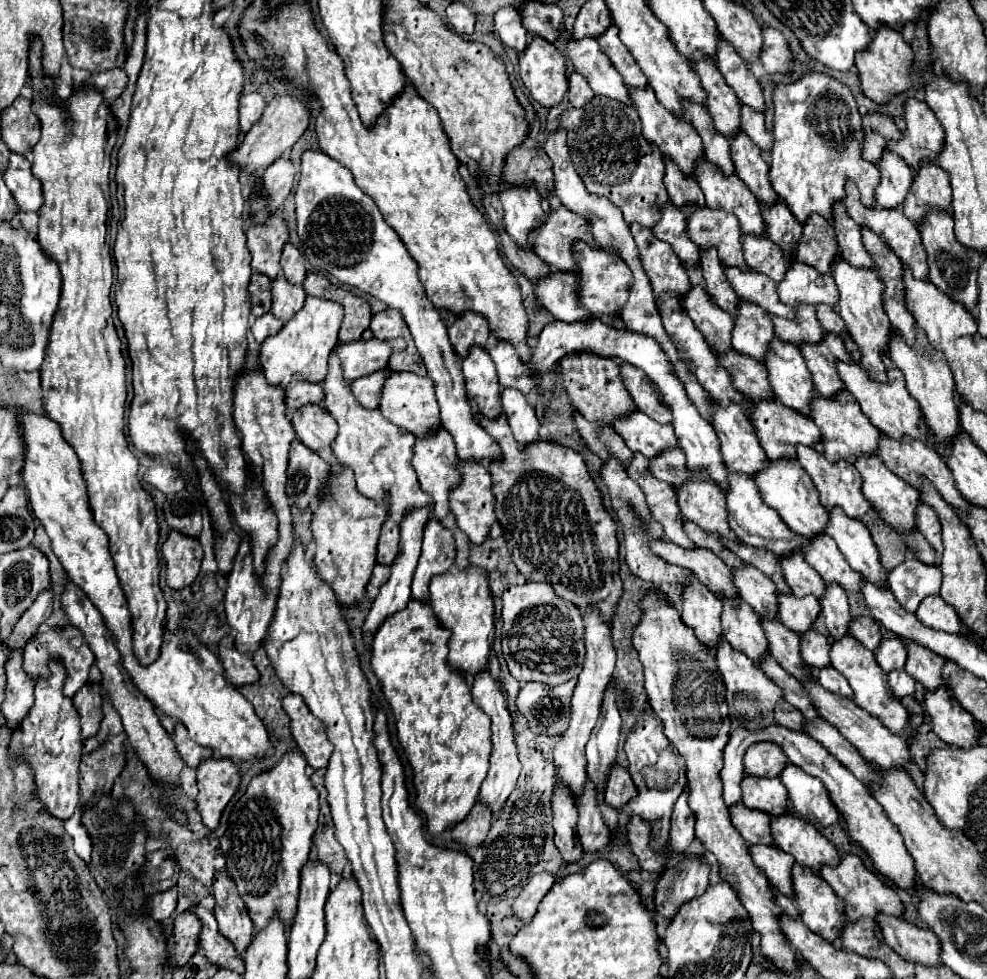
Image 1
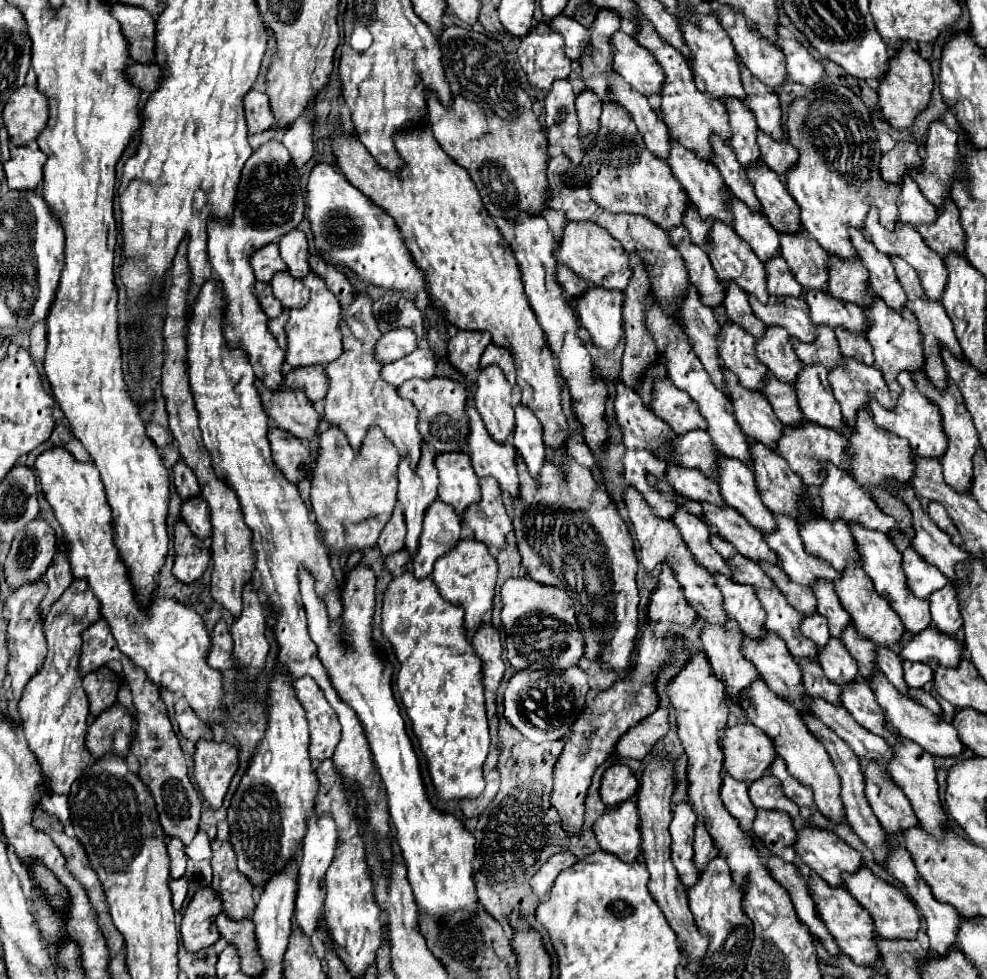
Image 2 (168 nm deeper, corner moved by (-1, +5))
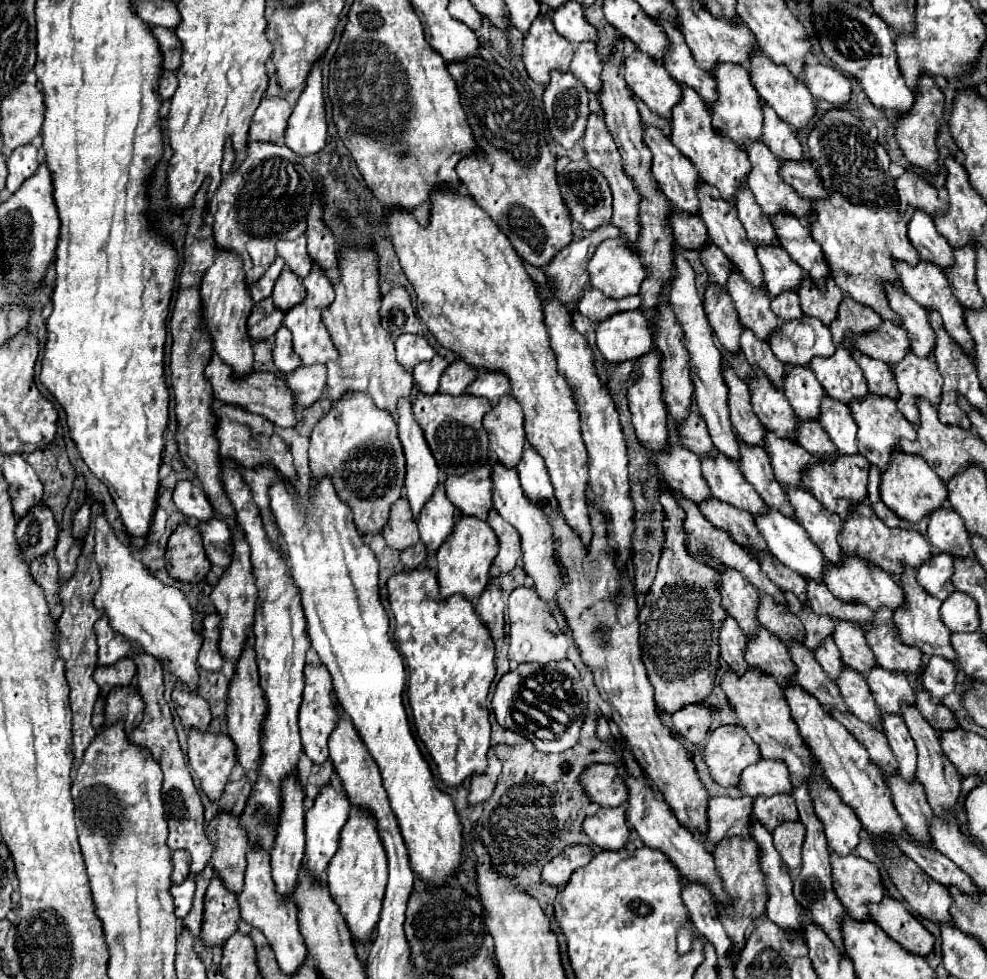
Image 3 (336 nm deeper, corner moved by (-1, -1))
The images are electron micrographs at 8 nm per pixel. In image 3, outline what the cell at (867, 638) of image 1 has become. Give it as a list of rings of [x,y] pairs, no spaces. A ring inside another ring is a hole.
[[[901,703],[901,715],[903,721],[917,745],[919,751],[919,765],[917,765],[917,779],[921,779],[923,787],[925,787],[925,795],[927,795],[927,803],[931,805],[931,809],[937,811],[937,807],[941,807],[941,811],[955,811],[955,803],[959,799],[959,773],[955,771],[955,767],[945,759],[941,745],[937,745],[937,731],[925,721],[925,717],[919,713],[919,709],[915,705],[909,703]]]

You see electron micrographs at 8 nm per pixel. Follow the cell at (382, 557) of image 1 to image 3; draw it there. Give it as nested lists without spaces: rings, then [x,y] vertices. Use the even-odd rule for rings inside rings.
[[[399,499],[391,507],[391,517],[389,517],[387,529],[383,529],[383,537],[385,537],[387,545],[395,551],[403,551],[419,541],[417,523],[413,521],[407,499]]]

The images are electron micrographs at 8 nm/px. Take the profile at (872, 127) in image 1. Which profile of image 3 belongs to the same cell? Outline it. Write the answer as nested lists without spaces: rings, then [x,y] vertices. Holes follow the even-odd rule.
[[[907,169],[901,177],[897,177],[895,191],[897,191],[897,197],[901,199],[903,209],[907,205],[911,205],[911,207],[923,209],[929,215],[935,215],[945,209],[945,203],[941,203],[941,199],[939,199],[939,191],[933,185],[929,185],[913,169]]]

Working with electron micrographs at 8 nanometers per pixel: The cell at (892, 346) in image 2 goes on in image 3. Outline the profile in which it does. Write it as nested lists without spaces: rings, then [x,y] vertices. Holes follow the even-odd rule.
[[[911,349],[905,353],[905,357],[897,363],[889,365],[895,383],[899,389],[897,397],[897,409],[917,425],[917,407],[915,407],[915,397],[925,397],[931,401],[931,405],[937,407],[939,397],[941,397],[941,387],[943,387],[943,377],[937,369],[935,359],[929,357],[917,357]]]

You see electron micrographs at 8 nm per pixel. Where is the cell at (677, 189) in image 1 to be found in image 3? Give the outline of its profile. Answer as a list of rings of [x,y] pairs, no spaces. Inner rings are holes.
[[[707,243],[699,249],[699,255],[701,255],[701,263],[709,273],[709,281],[717,285],[725,285],[725,279],[729,277],[729,271],[733,271],[733,265],[721,253],[721,249],[715,243]]]

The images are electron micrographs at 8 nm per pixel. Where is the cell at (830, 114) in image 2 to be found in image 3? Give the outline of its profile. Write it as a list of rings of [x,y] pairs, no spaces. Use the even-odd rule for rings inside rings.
[[[829,109],[821,113],[817,119],[813,119],[807,147],[813,159],[813,165],[817,167],[817,173],[821,177],[821,183],[825,191],[829,193],[825,199],[813,199],[809,217],[813,219],[809,223],[811,237],[821,245],[825,261],[829,263],[831,275],[835,283],[841,287],[845,295],[851,295],[859,303],[867,303],[873,307],[883,319],[893,319],[893,323],[901,325],[901,319],[895,311],[891,311],[887,297],[883,289],[879,287],[879,281],[893,281],[899,283],[897,273],[893,269],[891,257],[909,261],[911,265],[919,261],[917,251],[913,251],[913,245],[909,245],[907,237],[907,223],[911,213],[901,213],[899,201],[895,195],[895,181],[889,175],[889,155],[885,147],[877,141],[871,141],[869,129],[863,125],[859,117],[855,117],[849,109]]]

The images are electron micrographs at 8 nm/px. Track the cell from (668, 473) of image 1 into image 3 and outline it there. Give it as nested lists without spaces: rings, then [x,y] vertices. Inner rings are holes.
[[[715,497],[701,501],[699,503],[699,511],[715,527],[725,529],[737,543],[767,549],[765,547],[765,541],[761,539],[759,531],[757,531],[757,527],[753,527],[753,517],[747,511],[741,511],[737,507],[731,507],[729,503],[721,503]]]

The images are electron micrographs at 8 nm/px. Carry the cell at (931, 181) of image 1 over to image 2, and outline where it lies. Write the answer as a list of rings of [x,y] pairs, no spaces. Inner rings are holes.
[[[953,201],[945,203],[945,209],[943,213],[939,213],[935,223],[921,225],[917,231],[927,241],[927,245],[943,259],[949,253],[957,253],[957,255],[965,253],[965,231],[961,229],[959,209]]]

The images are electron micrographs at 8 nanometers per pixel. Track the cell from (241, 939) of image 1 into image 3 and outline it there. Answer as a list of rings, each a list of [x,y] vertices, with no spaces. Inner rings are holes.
[[[221,811],[207,825],[207,837],[215,847],[211,855],[213,869],[221,877],[225,889],[239,895],[245,883],[245,853],[249,847],[245,843],[245,831],[239,827],[237,817]]]

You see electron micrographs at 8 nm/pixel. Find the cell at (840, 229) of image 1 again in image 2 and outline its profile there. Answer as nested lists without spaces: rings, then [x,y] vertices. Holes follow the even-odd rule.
[[[851,227],[849,235],[851,235],[853,247],[859,253],[861,263],[867,267],[867,271],[871,275],[869,281],[871,281],[871,289],[875,291],[875,295],[885,299],[885,303],[895,311],[905,309],[907,297],[895,275],[895,269],[893,269],[889,257],[885,253],[877,251],[875,245],[869,239],[865,239],[865,235],[861,231]]]

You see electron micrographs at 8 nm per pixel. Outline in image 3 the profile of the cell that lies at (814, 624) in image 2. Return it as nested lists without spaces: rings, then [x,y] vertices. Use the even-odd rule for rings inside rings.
[[[825,637],[819,647],[815,649],[815,659],[819,661],[819,665],[829,673],[831,679],[837,679],[837,671],[841,671],[843,663],[841,663],[841,655],[837,651],[835,641],[829,637]]]

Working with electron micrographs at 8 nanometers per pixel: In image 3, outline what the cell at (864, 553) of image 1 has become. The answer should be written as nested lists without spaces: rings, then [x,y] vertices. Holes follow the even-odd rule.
[[[905,567],[901,577],[899,577],[899,587],[903,589],[903,605],[905,607],[897,607],[897,611],[893,611],[893,621],[899,629],[899,635],[901,635],[901,641],[907,643],[907,645],[913,645],[917,649],[921,649],[923,653],[927,655],[941,655],[945,659],[953,659],[953,649],[951,649],[951,643],[949,643],[949,635],[951,631],[941,623],[939,619],[939,607],[941,607],[941,601],[939,599],[933,599],[929,597],[915,581],[915,569],[913,567]]]

